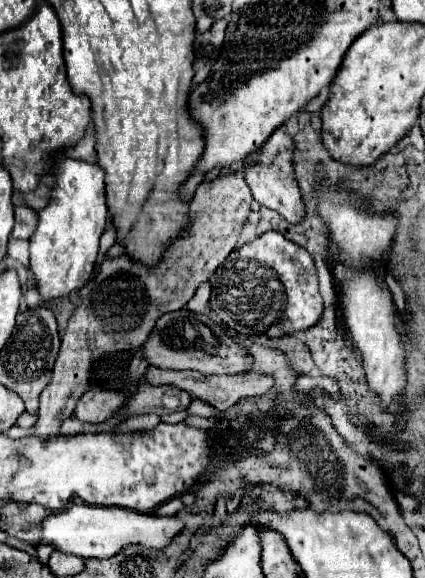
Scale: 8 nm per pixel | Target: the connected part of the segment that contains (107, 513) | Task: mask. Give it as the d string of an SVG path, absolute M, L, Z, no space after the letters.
M81 504L61 514L51 514L49 518L45 518L41 532L43 542L55 544L55 550L75 552L83 558L109 558L131 544L141 544L151 550L163 550L177 534L181 534L183 528L185 524L173 516L155 516L133 512L127 508L99 508Z

